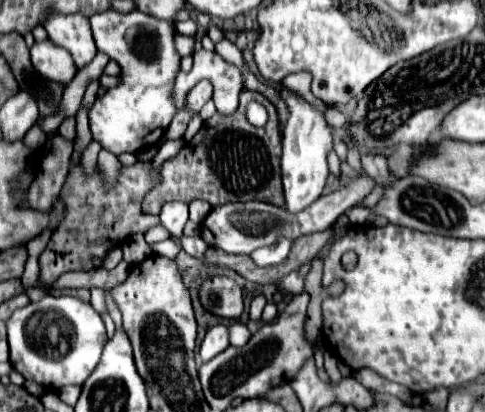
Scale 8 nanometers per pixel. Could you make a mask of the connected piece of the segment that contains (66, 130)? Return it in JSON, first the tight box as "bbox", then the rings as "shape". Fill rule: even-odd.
{"bbox":[58,116,76,142],"shape":[[[72,116],[72,118],[66,118],[66,120],[60,124],[58,134],[60,134],[64,140],[68,140],[68,142],[72,142],[72,140],[76,138],[76,120],[74,120],[74,116]]]}

